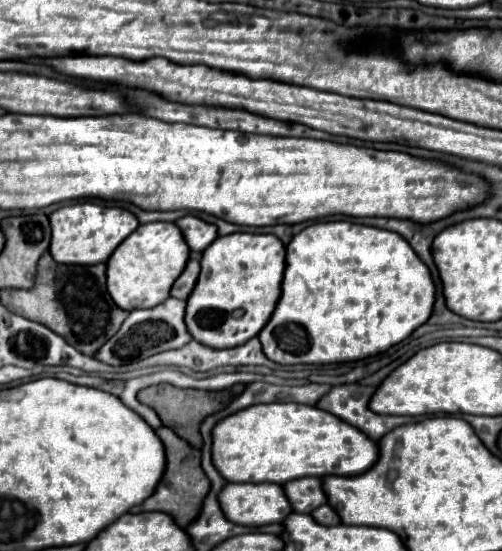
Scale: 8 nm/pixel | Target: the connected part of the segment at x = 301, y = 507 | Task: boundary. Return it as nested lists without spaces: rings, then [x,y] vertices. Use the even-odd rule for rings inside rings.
[[[301,477],[301,481],[289,481],[289,485],[283,485],[283,489],[295,513],[311,513],[327,503],[319,477]]]

